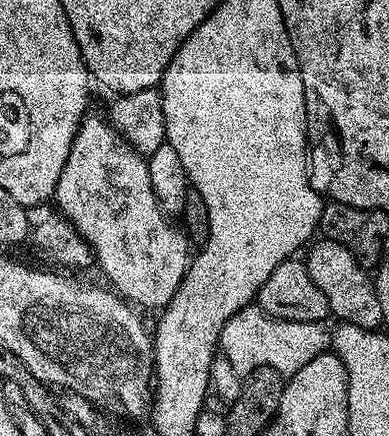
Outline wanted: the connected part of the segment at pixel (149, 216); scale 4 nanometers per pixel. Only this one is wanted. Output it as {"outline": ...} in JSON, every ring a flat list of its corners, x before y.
{"outline":[[94,114,86,115,85,119,81,121,79,130,75,134,75,142,71,146,71,154,67,154,67,162,63,162,63,174,59,174,59,182,57,188,53,192,53,200,57,204,56,211,64,216,70,224,76,228,77,233,81,235,81,239,85,241,86,245,97,255,97,264,101,267,101,272,110,280,112,291,116,292,118,296,124,298,130,305,138,306,137,304,146,304,149,308,157,308,156,310,164,309,166,304,171,302,171,298,179,286,183,282,186,272,189,271,191,263,191,241,184,231,176,223,172,224,170,217,161,209,161,204,155,198,155,194,151,190,151,174,149,173,149,166,146,157,141,156,137,151,130,146,128,140,109,123,108,119,101,120]]}

